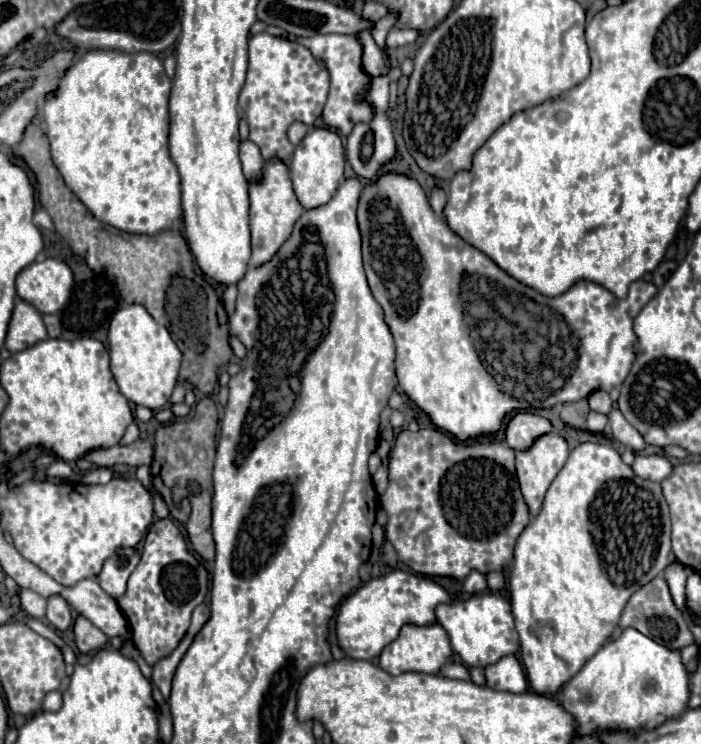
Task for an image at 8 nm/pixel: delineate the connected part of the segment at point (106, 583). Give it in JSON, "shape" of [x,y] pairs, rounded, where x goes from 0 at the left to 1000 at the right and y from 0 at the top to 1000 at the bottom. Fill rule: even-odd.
{"shape":[[[174,735],[148,754],[148,762],[140,773],[143,789],[163,805],[177,800],[180,781],[200,754],[200,741],[191,735]]]}

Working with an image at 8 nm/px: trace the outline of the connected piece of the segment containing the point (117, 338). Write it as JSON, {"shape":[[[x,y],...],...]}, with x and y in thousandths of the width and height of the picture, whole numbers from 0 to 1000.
{"shape":[[[183,410],[163,421],[154,442],[157,496],[165,507],[171,528],[191,544],[205,544],[217,552],[240,544],[254,512],[257,469],[240,442],[225,437],[205,410]]]}

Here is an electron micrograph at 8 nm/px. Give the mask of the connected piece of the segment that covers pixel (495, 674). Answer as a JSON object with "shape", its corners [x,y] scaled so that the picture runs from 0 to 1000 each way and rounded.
{"shape":[[[719,880],[710,891],[696,894],[693,915],[696,915],[696,923],[702,923],[708,929],[748,931],[753,926],[750,905],[736,880]]]}

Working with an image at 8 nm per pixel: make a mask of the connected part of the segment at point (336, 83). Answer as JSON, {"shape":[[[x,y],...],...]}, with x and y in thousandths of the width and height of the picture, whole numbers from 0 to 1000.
{"shape":[[[448,47],[448,50],[425,50],[425,58],[439,63],[445,74],[471,95],[471,125],[465,144],[459,149],[462,168],[485,176],[485,181],[496,181],[511,163],[525,163],[531,157],[531,144],[525,138],[511,138],[508,128],[516,128],[528,112],[528,103],[516,95],[516,60],[508,47]]]}

